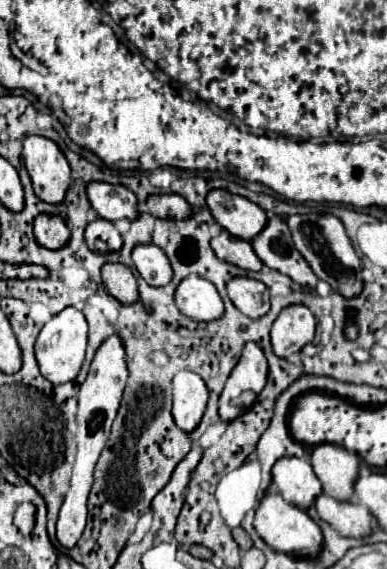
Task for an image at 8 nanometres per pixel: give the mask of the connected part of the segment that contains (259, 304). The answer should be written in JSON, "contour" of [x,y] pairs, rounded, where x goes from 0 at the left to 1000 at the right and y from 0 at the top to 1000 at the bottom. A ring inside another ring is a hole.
{"contour":[[[607,487],[587,497],[587,515],[602,536],[649,561],[669,561],[695,547],[695,508],[674,494]]]}

